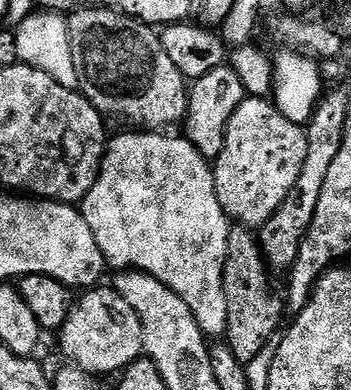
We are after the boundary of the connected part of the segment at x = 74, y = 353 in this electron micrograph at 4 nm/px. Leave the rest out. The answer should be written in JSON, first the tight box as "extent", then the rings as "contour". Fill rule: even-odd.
{"extent":[58,286,144,374],"contour":[[[96,286],[85,291],[81,295],[84,297],[73,303],[66,322],[58,329],[60,352],[69,365],[81,368],[83,372],[119,374],[129,364],[141,359],[144,350],[142,322],[136,320],[130,302],[118,295],[115,287],[104,287]]]}

